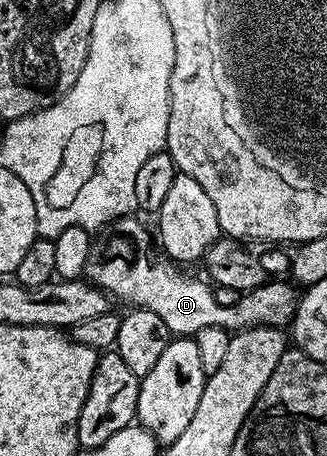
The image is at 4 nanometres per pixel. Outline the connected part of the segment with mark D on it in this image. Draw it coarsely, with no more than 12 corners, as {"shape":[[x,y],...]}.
{"shape":[[136,217],[95,232],[84,275],[158,313],[173,336],[291,324],[298,291],[267,281],[218,305]]}

